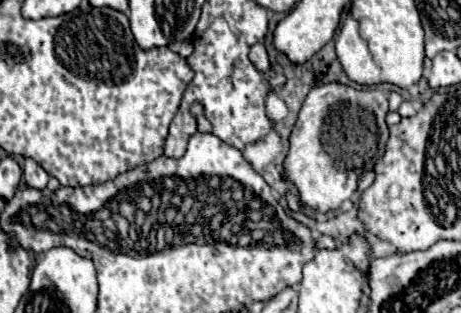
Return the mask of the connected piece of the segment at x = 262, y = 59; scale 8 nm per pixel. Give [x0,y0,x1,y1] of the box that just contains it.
[249,43,269,71]

